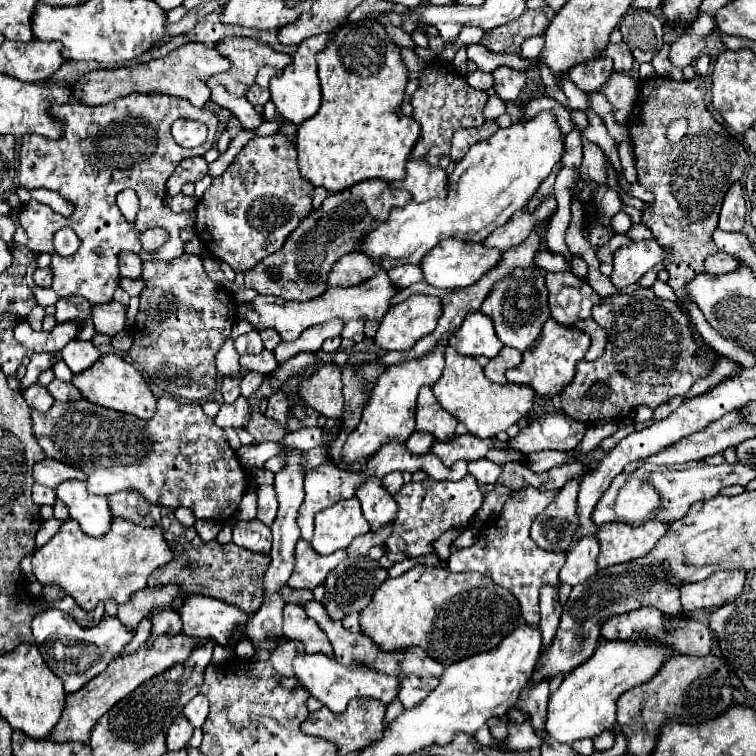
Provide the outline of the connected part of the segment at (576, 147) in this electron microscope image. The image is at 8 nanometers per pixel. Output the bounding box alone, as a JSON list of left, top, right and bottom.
[562,128,582,170]

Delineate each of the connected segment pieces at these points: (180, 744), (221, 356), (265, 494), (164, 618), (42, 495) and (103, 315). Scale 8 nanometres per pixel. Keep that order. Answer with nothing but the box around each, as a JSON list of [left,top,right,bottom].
[[166,714,192,750],[216,338,240,376],[258,486,278,526],[150,608,180,640],[32,484,56,506],[92,300,126,334]]

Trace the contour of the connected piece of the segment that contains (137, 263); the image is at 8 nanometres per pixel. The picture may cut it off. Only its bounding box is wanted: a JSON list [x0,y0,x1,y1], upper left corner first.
[118,252,142,280]

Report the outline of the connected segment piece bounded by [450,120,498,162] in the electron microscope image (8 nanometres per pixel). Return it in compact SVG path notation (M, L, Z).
M486 120L480 128L460 128L454 132L452 138L452 150L450 150L450 162L460 162L468 148L480 140L488 140L498 130L496 120Z

